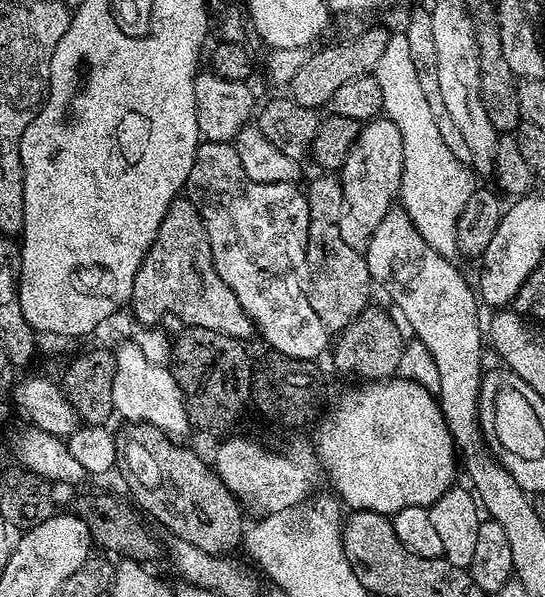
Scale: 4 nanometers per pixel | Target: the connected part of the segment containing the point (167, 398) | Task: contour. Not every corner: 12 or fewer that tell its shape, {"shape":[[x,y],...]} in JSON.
{"shape":[[114,349],[113,406],[172,440],[192,435],[168,365]]}

